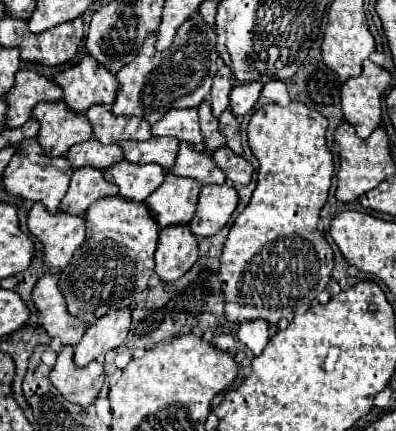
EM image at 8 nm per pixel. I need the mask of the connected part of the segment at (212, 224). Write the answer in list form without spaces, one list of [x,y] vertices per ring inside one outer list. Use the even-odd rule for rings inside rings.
[[[230,184],[204,186],[198,196],[198,208],[190,222],[190,230],[196,238],[214,236],[226,226],[228,218],[238,206],[238,192]]]

